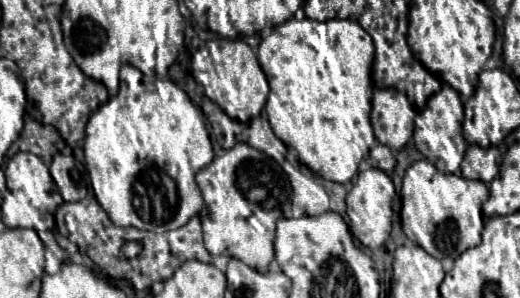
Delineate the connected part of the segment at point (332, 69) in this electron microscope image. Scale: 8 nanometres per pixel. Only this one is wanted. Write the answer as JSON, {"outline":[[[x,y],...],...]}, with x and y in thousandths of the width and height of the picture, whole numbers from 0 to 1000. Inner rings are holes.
{"outline":[[[554,67],[523,101],[515,128],[500,141],[496,208],[515,262],[519,315],[512,342],[512,389],[527,450],[573,510],[581,550],[623,604],[673,611],[688,577],[688,550],[708,523],[719,483],[719,443],[712,416],[715,342],[715,201],[719,144],[712,114],[681,67],[642,67],[635,87],[612,67]]]}

